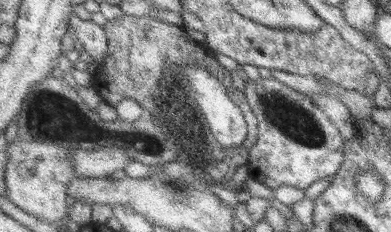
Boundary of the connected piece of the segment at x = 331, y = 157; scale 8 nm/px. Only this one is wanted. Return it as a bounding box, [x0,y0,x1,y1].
[244,77,346,191]

